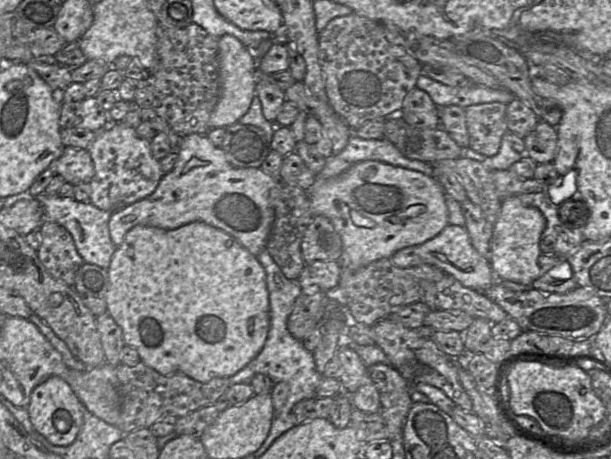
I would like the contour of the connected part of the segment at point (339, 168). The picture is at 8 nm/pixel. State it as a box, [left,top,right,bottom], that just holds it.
[311,134,434,188]

